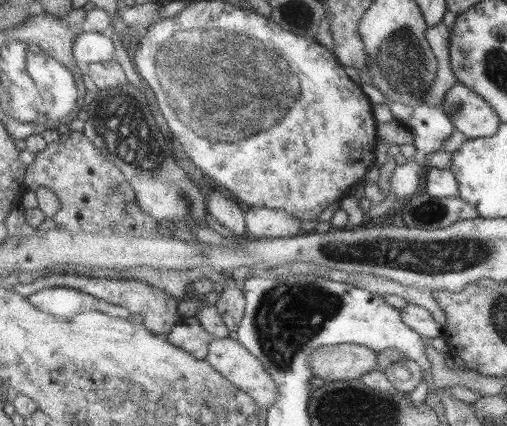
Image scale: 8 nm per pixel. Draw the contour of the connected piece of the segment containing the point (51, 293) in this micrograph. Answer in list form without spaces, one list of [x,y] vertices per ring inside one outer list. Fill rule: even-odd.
[[[43,288],[28,295],[26,299],[34,308],[52,314],[58,319],[68,319],[84,311],[98,311],[108,316],[130,318],[126,308],[106,303],[72,288]]]

